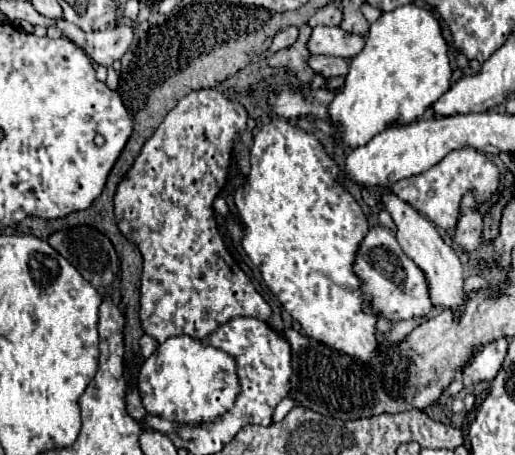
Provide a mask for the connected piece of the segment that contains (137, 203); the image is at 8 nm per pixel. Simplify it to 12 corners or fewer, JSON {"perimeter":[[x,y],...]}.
{"perimeter":[[183,97],[117,185],[141,325],[205,339],[271,307],[213,201],[247,111]]}

